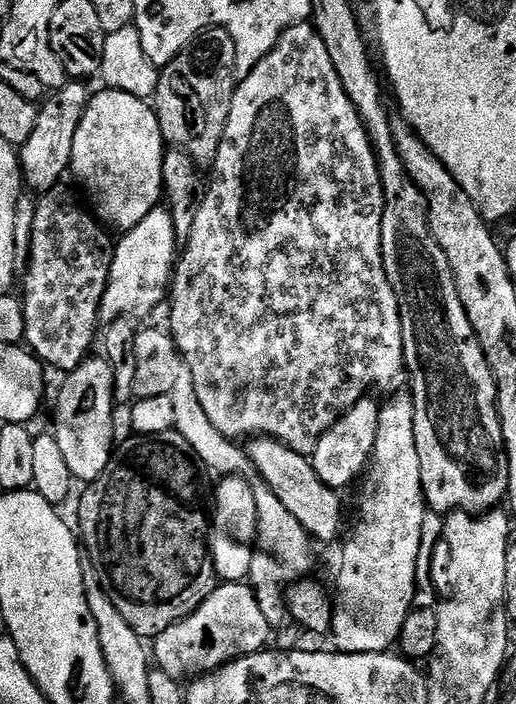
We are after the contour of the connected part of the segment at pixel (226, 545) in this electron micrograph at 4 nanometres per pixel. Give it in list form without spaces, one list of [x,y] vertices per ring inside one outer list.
[[[243,475],[225,476],[214,488],[214,523],[210,528],[210,547],[216,575],[224,582],[244,582],[250,574],[250,562],[256,542],[255,487],[244,481]]]

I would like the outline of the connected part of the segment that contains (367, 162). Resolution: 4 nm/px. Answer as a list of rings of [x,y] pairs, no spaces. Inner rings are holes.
[[[311,23],[288,27],[274,50],[270,50],[270,54],[266,54],[266,58],[262,58],[262,62],[258,62],[258,66],[254,66],[254,70],[237,83],[228,125],[212,170],[212,180],[210,176],[192,233],[186,239],[188,249],[185,252],[183,249],[170,289],[171,335],[190,372],[192,368],[192,390],[196,399],[213,426],[226,439],[239,441],[240,436],[273,436],[283,444],[289,444],[295,452],[310,454],[318,446],[322,434],[337,424],[357,402],[365,399],[371,388],[395,389],[400,384],[400,375],[406,372],[400,303],[390,286],[382,258],[384,195],[376,149],[354,102],[342,86],[338,70],[330,58],[330,50],[326,50],[326,42],[322,42]]]

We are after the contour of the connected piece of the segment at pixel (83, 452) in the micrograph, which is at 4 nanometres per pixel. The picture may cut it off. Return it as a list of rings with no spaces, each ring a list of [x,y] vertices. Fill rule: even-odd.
[[[89,358],[79,364],[74,371],[63,377],[64,385],[60,388],[60,397],[56,400],[56,416],[54,415],[54,435],[58,446],[62,446],[62,458],[66,458],[66,466],[70,466],[73,477],[77,481],[94,482],[108,469],[114,455],[112,444],[112,408],[115,401],[115,374],[113,366],[107,359]]]

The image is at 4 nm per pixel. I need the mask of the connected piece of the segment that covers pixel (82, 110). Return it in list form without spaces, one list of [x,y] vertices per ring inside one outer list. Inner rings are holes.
[[[68,82],[64,84],[52,97],[49,95],[43,101],[36,117],[34,134],[18,152],[18,164],[22,169],[22,180],[25,185],[33,188],[31,191],[36,194],[48,192],[53,186],[65,179],[66,173],[72,166],[72,155],[74,154],[74,134],[78,134],[78,126],[88,109],[90,91],[87,83]],[[25,180],[25,181],[24,181]],[[36,191],[36,192],[35,192]]]

